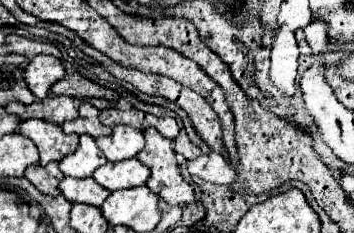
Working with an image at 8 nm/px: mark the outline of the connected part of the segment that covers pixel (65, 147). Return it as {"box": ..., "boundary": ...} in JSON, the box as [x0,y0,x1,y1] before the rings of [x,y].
{"box":[20,120,78,164],"boundary":[[[46,120],[20,122],[20,134],[36,144],[40,164],[48,164],[52,160],[60,162],[78,148],[78,136],[66,136],[58,124],[50,124]]]}

